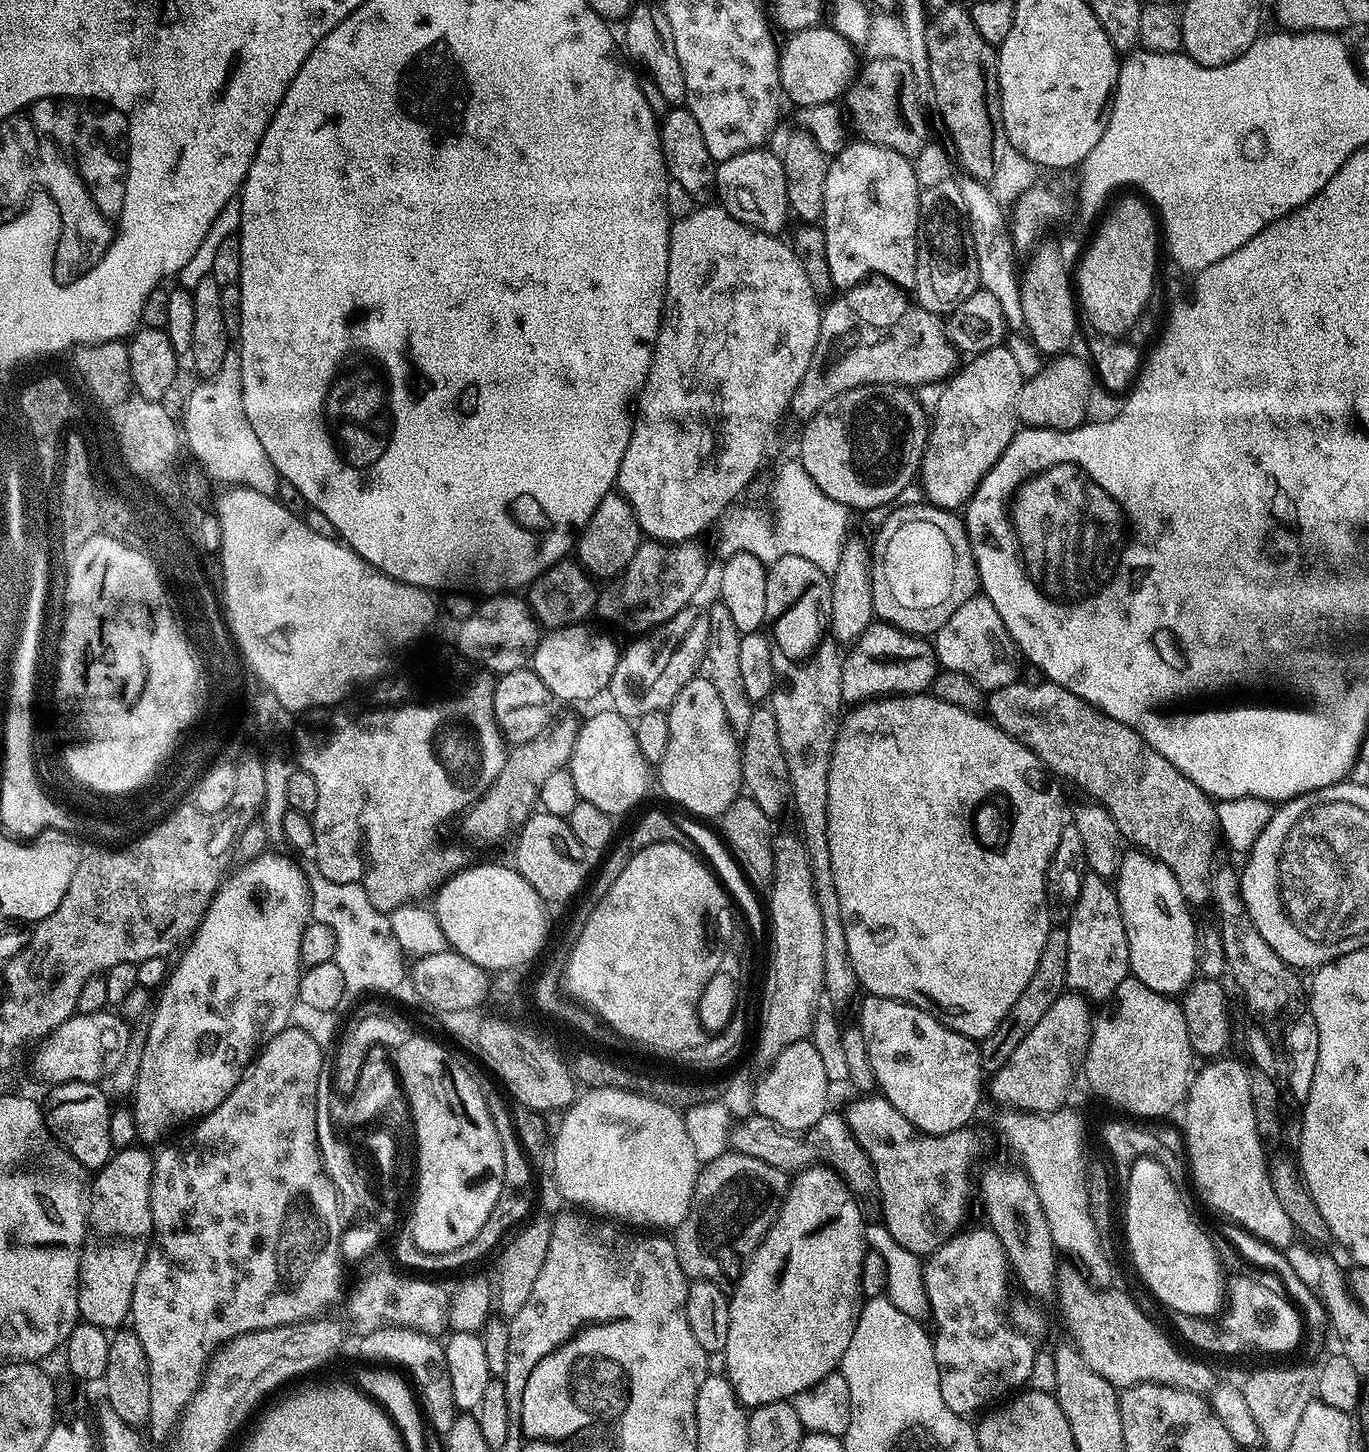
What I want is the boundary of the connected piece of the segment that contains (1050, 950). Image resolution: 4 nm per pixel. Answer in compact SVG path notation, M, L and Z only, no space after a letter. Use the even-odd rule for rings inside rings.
M1053 927L1046 938L1046 946L1042 946L1042 958L1038 958L1038 970L1034 970L1034 975L1030 978L1030 986L1026 986L1026 990L1022 990L1022 994L1018 994L1018 1002L1014 1002L1008 1016L1002 1018L1002 1022L998 1022L998 1026L989 1036L985 1036L983 1040L979 1041L980 1067L984 1069L985 1073L995 1074L1002 1066L1006 1066L1010 1054L1014 1054L1014 1050L1022 1043L1022 1038L1026 1038L1026 1034L1030 1034L1030 1030L1034 1030L1034 1026L1042 1018L1042 1014L1046 1014L1046 1010L1050 1010L1050 1006L1054 1006L1057 998L1064 995L1067 949L1067 927Z

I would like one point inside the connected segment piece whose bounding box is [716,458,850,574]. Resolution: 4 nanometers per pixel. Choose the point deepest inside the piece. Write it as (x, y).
(803, 521)

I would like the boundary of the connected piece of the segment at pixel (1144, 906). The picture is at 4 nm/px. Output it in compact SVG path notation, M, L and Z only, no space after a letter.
M1143 850L1128 851L1120 857L1114 887L1122 910L1122 922L1126 926L1130 972L1138 982L1150 986L1150 990L1172 998L1183 993L1197 975L1198 924L1192 921L1193 909L1184 899L1178 878L1170 874L1168 867Z

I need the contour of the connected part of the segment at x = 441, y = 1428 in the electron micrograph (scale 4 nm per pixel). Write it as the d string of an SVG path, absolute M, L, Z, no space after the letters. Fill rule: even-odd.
M384 1324L369 1332L355 1335L345 1335L343 1355L357 1356L360 1362L371 1362L376 1366L395 1366L403 1370L418 1393L422 1415L431 1431L433 1428L437 1434L443 1434L450 1430L450 1426L454 1426L458 1409L454 1402L454 1386L450 1386L450 1366L446 1366L444 1345L435 1335L420 1332L417 1328L403 1328L401 1324Z

